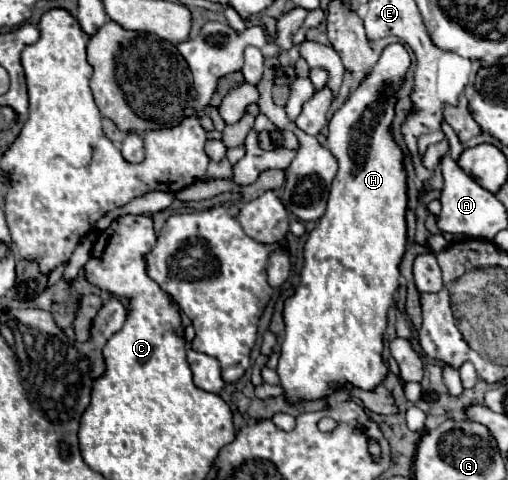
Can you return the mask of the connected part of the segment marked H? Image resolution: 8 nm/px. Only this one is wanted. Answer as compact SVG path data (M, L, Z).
M391 43L383 49L379 61L369 75L355 87L347 101L333 113L329 121L327 149L339 163L333 179L327 211L309 233L303 255L305 265L301 283L293 297L285 301L285 335L279 357L279 379L289 401L323 399L333 383L353 383L359 389L375 389L385 377L387 367L381 359L383 331L387 327L387 311L393 305L399 287L399 263L407 241L407 169L405 153L391 133L395 119L397 93L403 87L411 57L401 43Z

